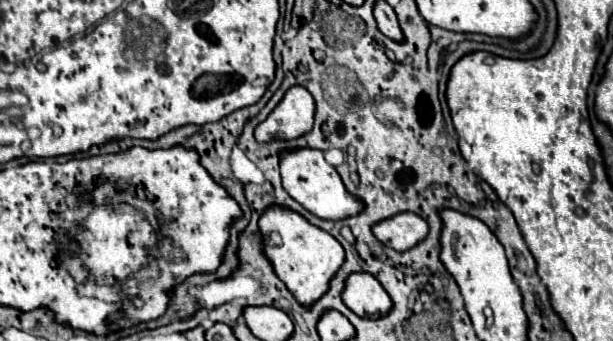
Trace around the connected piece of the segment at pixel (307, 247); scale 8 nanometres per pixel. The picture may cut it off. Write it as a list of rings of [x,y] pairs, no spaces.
[[[284,207],[266,209],[264,215],[260,217],[260,231],[278,231],[282,235],[284,245],[280,247],[266,245],[264,253],[274,265],[276,275],[284,281],[284,285],[290,289],[290,293],[302,307],[310,307],[322,295],[328,293],[330,279],[336,277],[338,269],[346,259],[342,245],[330,233],[326,233],[316,225],[310,225],[302,215]]]

